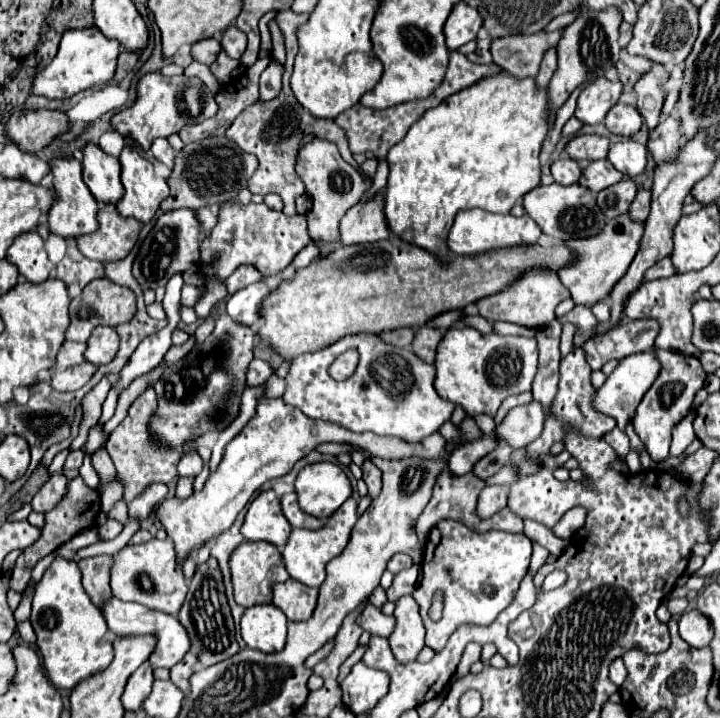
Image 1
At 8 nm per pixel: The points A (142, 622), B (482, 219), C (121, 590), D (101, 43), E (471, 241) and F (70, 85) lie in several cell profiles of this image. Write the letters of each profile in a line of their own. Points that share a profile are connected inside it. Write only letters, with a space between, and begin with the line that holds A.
A
B E
C
D F

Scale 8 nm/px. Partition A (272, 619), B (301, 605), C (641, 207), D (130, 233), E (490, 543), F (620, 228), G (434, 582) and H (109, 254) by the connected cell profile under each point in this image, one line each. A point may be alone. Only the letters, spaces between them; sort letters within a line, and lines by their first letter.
A
B
C
D H
E G
F

